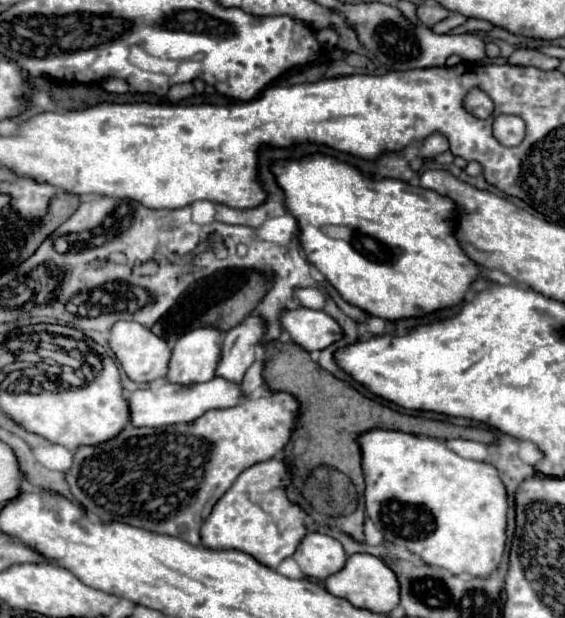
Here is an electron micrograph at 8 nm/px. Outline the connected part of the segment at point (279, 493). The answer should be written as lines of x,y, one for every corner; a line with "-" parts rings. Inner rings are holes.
272,458
250,466
238,476
234,486
218,500
212,514
204,520
200,532
202,544
206,548
236,548
250,552
250,556
268,568
276,568
284,558
290,558
308,534
304,524
306,512
286,494
290,480
292,470
282,458

